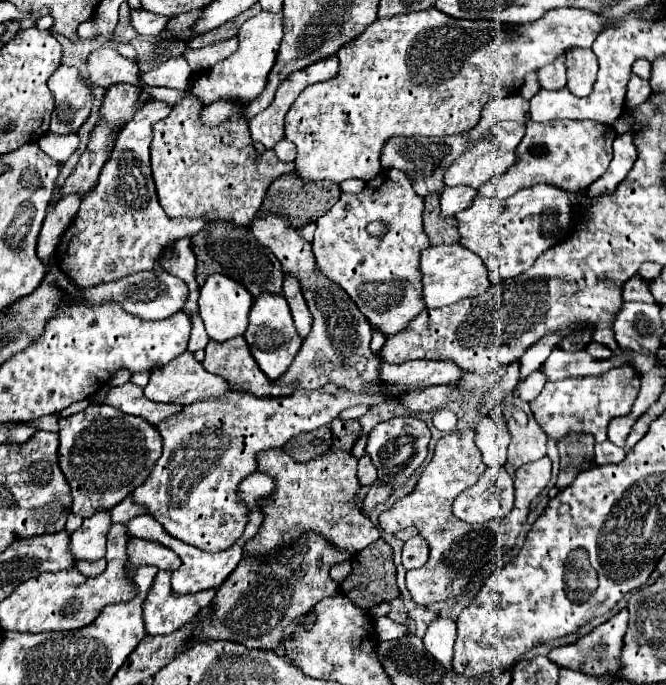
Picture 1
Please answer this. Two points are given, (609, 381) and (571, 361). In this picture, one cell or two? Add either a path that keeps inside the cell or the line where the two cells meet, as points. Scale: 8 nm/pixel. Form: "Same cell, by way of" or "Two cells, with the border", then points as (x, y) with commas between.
Two cells, with the border (547, 381), (557, 382), (565, 379), (574, 379), (575, 377), (595, 376), (603, 374), (619, 365), (634, 365)

